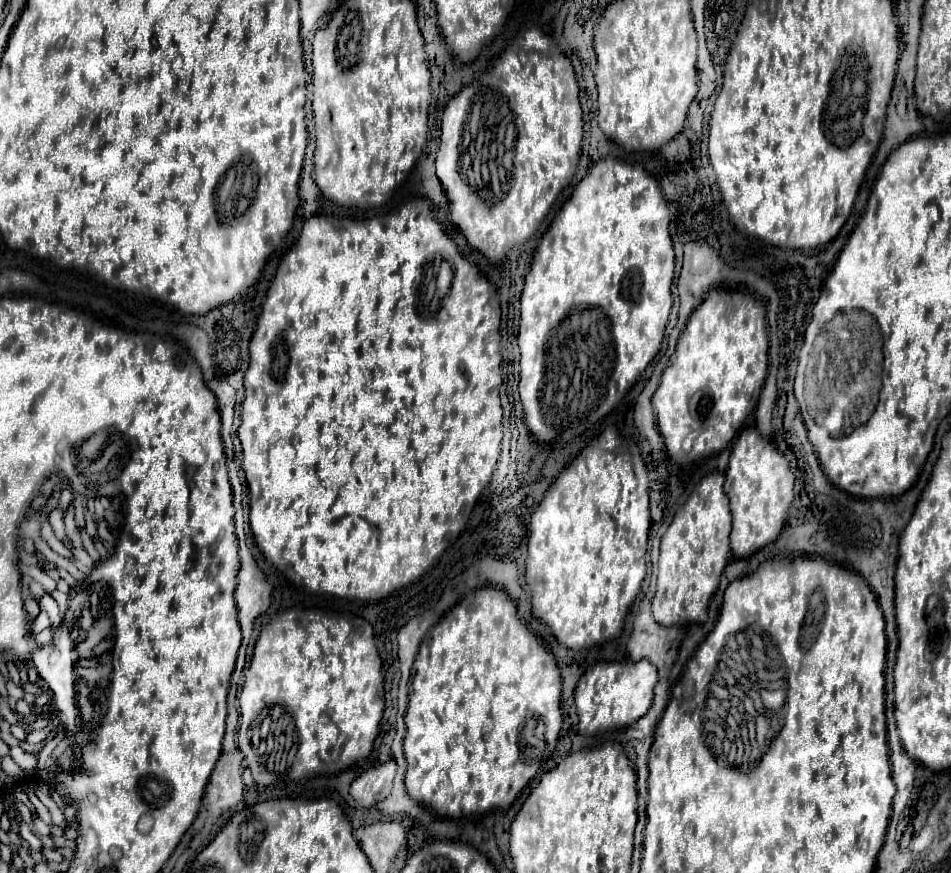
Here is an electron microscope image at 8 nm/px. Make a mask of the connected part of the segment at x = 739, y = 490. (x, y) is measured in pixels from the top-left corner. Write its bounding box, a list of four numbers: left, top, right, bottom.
[724,427,796,557]

